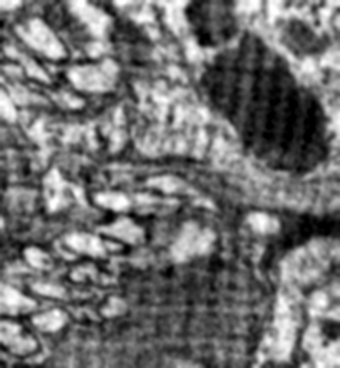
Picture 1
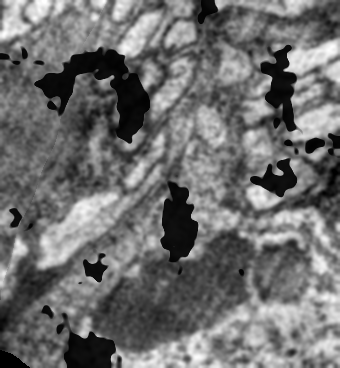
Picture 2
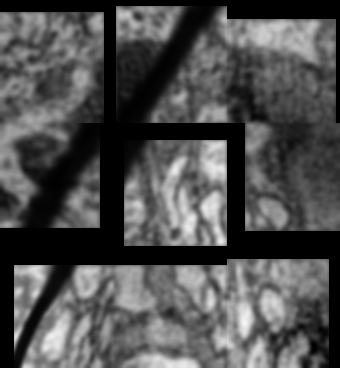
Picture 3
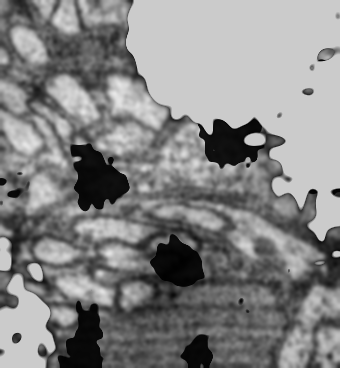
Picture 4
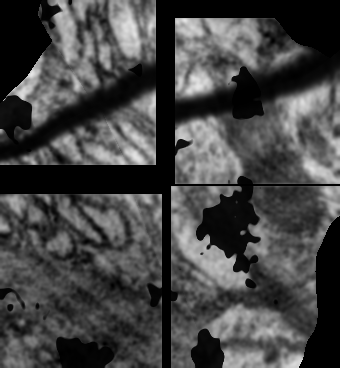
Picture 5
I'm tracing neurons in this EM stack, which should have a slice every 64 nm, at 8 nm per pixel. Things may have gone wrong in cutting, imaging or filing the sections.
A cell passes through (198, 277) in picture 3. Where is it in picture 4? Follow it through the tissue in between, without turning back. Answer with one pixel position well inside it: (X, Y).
(94, 229)

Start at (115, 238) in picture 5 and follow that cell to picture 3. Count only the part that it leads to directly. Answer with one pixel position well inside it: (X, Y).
(210, 206)

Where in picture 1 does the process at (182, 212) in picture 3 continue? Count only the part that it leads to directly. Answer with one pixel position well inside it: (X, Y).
(119, 202)

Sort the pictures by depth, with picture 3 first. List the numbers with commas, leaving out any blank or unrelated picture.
3, 1, 5, 2, 4

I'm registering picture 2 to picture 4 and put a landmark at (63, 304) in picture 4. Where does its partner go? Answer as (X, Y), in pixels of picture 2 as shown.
(126, 13)

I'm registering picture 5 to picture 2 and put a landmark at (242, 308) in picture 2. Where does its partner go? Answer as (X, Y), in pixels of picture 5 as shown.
(279, 109)

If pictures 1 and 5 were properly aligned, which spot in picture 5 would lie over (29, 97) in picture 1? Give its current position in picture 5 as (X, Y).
(86, 65)

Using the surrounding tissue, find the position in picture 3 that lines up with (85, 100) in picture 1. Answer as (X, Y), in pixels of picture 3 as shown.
(113, 276)

